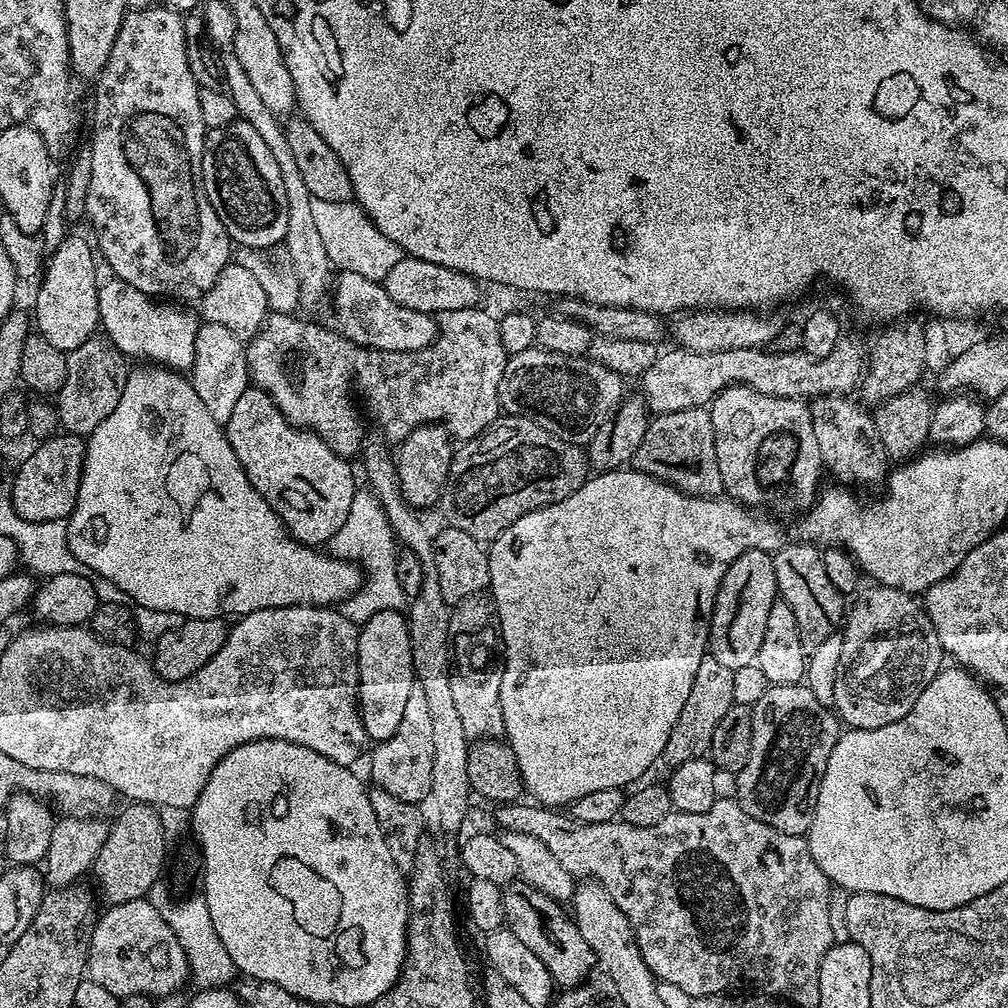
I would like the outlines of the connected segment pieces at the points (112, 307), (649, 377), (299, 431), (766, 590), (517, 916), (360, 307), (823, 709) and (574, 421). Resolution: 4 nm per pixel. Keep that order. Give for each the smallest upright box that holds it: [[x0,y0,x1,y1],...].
[[98,278,201,370],[639,334,866,414],[226,386,358,546],[708,548,778,670],[504,879,597,990],[330,271,438,352],[734,682,842,836],[498,346,625,445]]

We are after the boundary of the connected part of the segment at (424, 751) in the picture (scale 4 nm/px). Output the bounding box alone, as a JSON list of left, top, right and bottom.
[368,686,433,805]

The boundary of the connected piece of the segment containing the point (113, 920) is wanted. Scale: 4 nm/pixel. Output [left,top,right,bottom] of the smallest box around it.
[87,898,189,998]

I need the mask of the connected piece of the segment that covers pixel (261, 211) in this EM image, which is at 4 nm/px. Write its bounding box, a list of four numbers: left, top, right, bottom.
[202,118,287,250]

